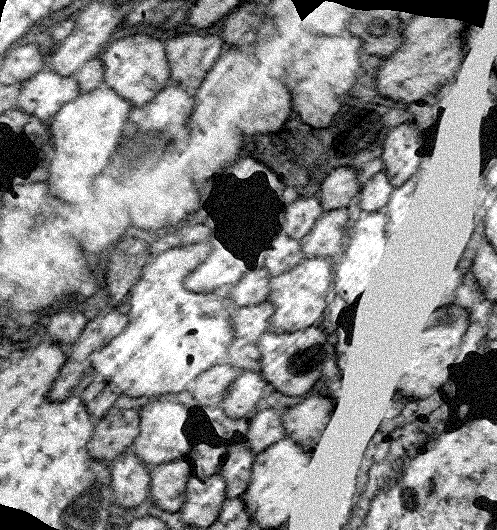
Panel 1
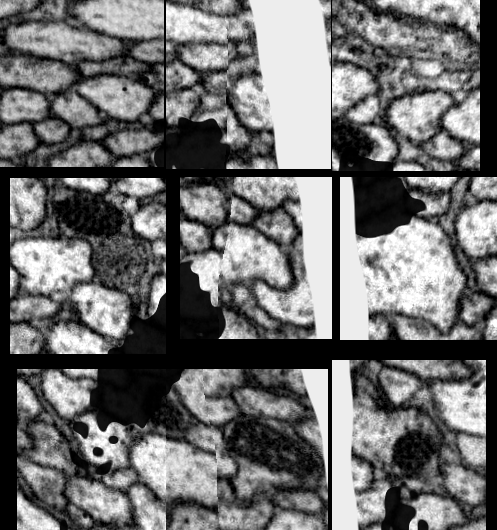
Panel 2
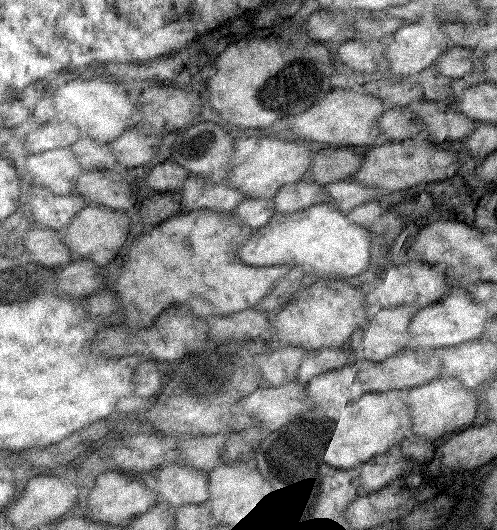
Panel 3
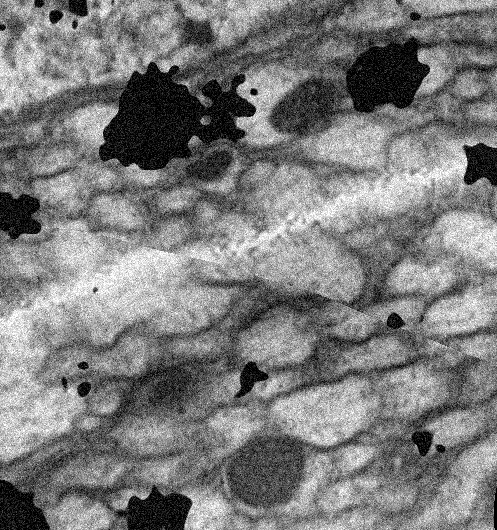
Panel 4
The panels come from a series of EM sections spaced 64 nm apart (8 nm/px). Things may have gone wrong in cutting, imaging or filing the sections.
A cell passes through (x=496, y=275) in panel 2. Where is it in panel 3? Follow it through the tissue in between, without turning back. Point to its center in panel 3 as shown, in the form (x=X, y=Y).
(x=79, y=280)

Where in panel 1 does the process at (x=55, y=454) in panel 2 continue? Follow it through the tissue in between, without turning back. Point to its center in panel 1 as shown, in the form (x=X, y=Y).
(x=155, y=11)

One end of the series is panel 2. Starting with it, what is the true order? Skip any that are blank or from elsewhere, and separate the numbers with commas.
2, 1, 4, 3

